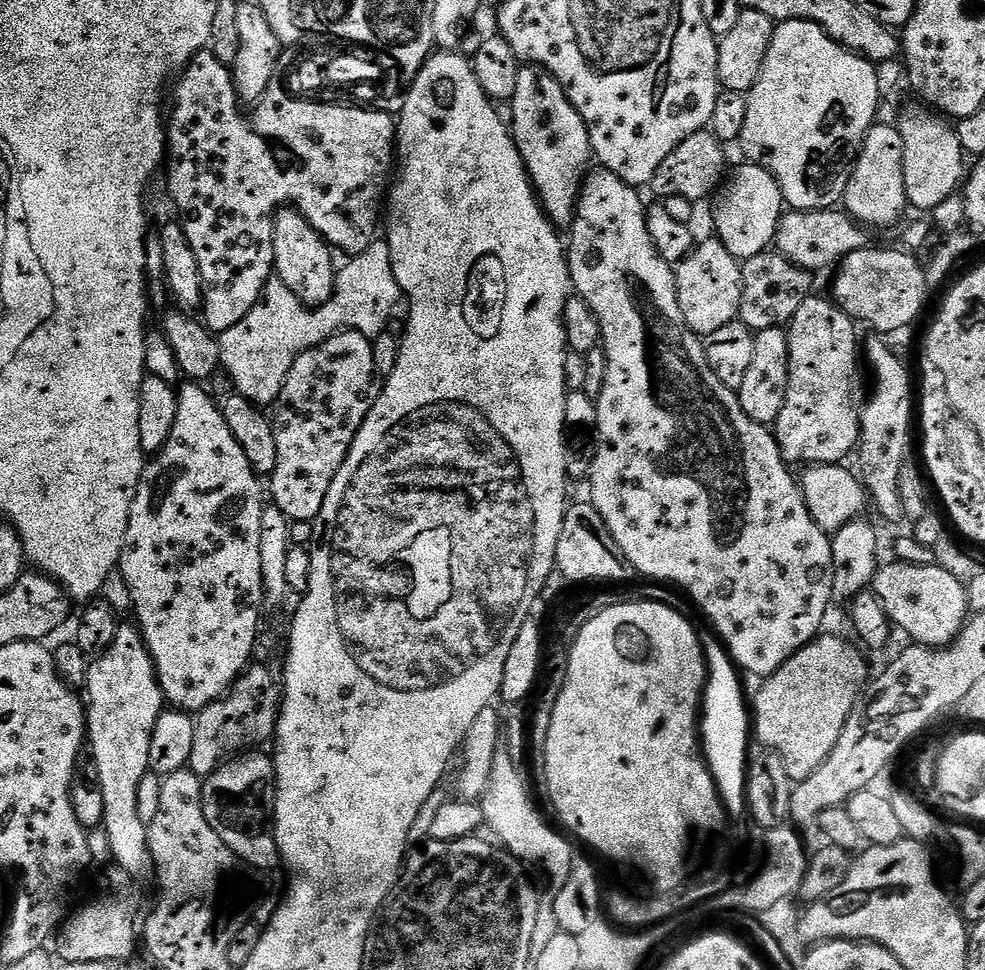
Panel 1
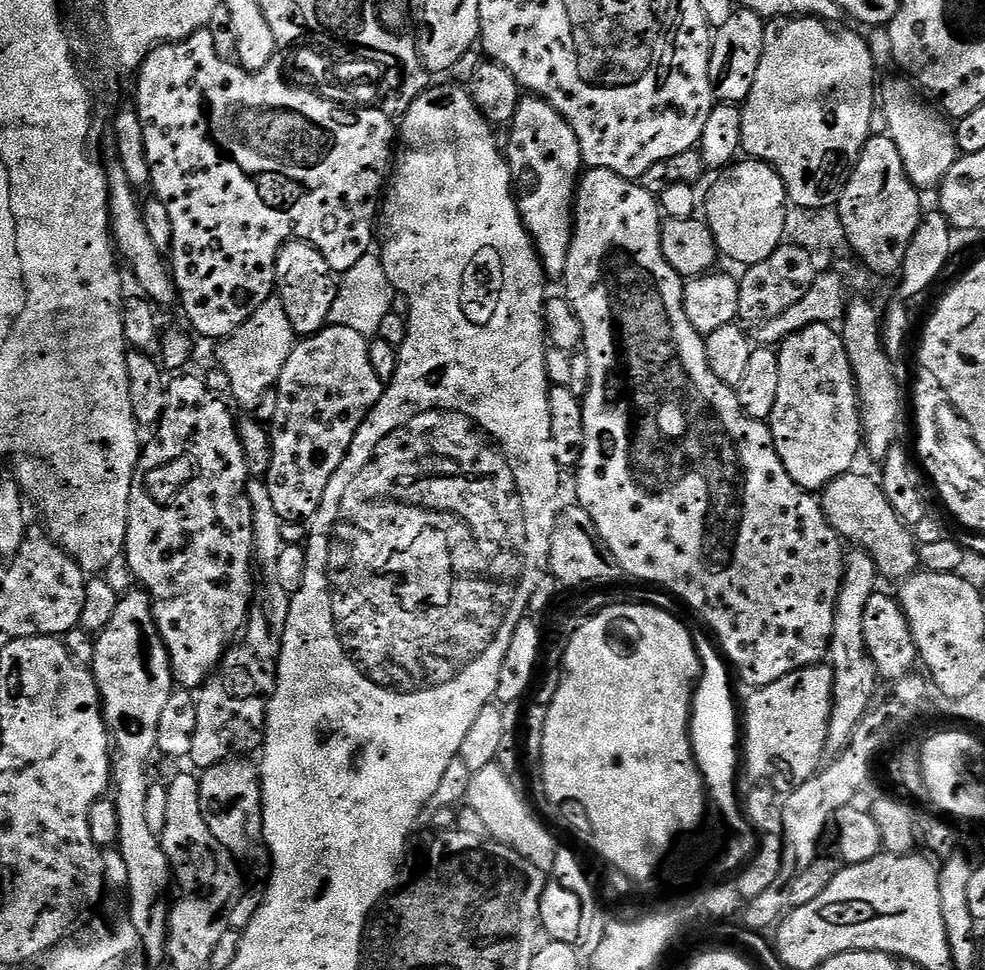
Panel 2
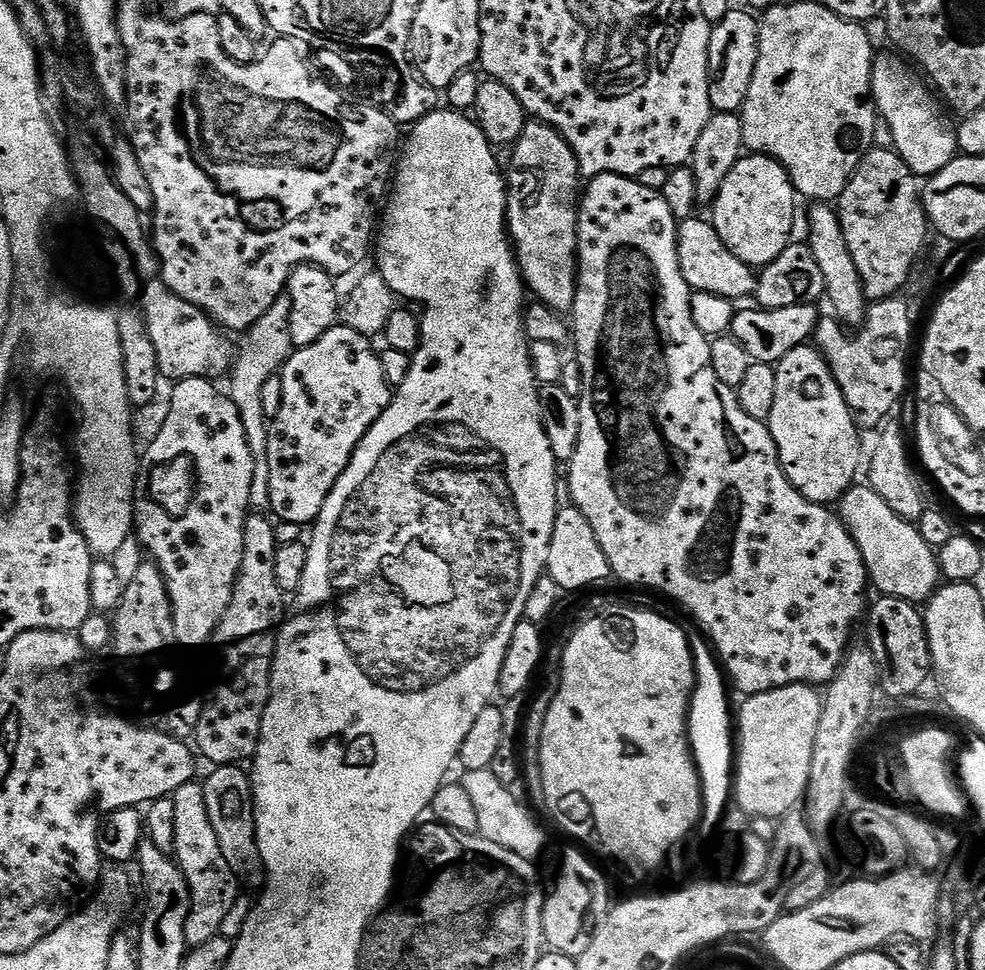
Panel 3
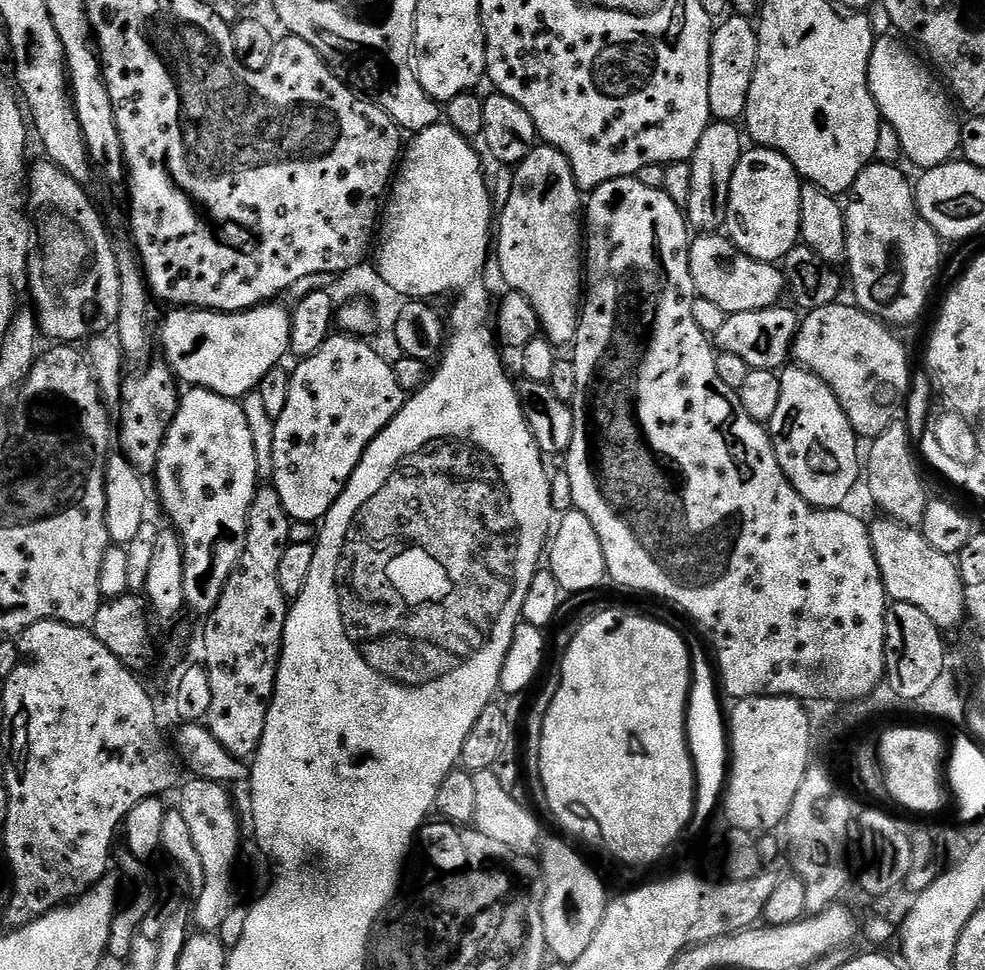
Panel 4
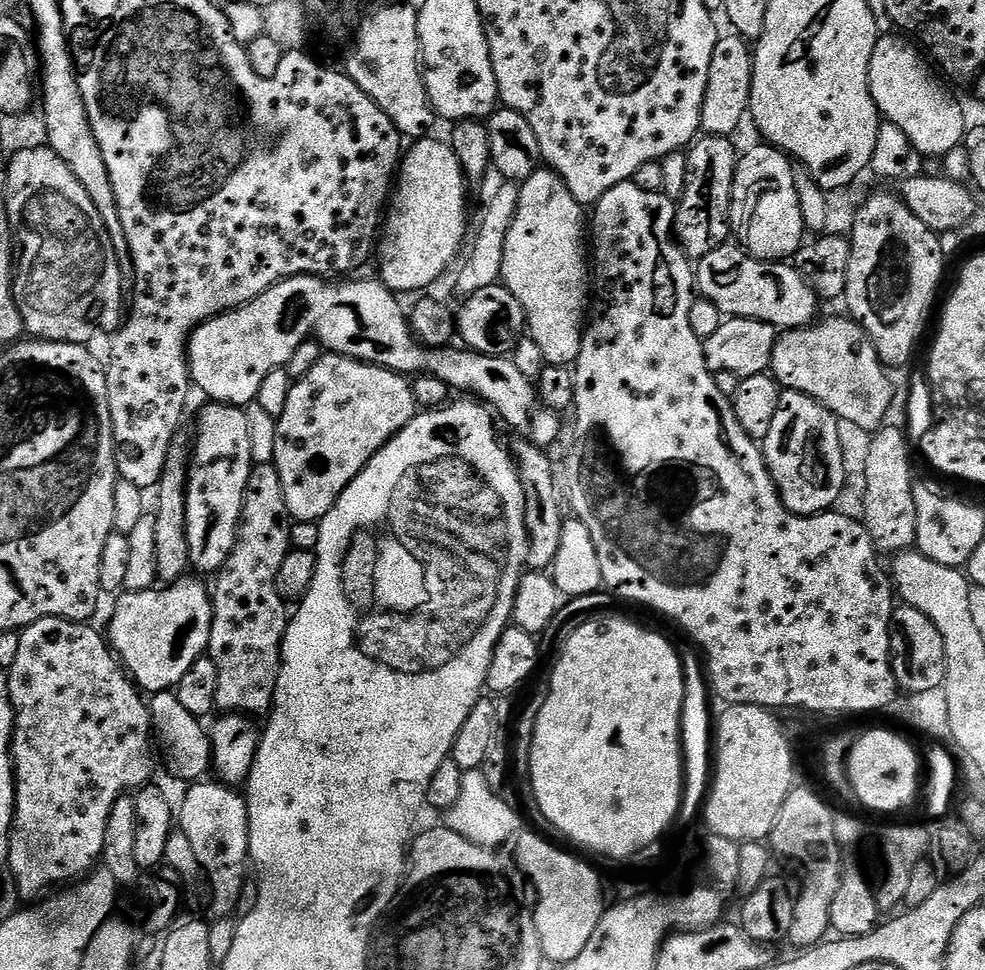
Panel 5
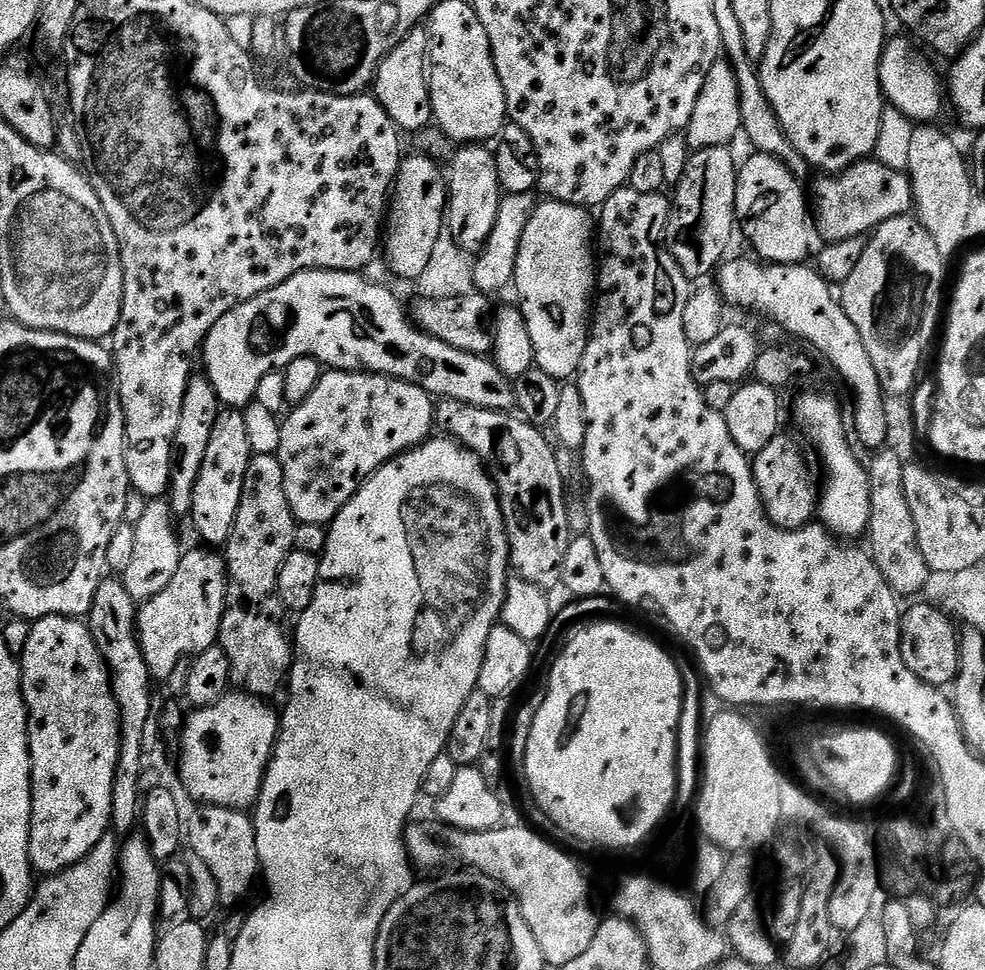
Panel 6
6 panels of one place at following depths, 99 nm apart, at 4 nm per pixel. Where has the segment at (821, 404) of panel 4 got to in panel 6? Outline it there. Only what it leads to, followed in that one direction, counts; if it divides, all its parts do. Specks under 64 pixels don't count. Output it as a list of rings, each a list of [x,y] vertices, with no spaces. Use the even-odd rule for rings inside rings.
[[[781,434],[766,446],[766,450],[755,453],[752,460],[752,473],[758,486],[758,494],[764,503],[764,513],[774,522],[774,526],[786,530],[805,528],[813,523],[818,512],[818,484],[812,481],[808,460],[800,449],[801,441]]]

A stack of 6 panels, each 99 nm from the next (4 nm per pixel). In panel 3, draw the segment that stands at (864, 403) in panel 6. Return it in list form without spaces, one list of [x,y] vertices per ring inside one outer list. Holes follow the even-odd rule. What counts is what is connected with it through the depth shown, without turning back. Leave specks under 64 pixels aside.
[[[693,218],[679,221],[676,237],[678,238],[678,262],[682,266],[682,278],[686,278],[693,292],[718,294],[733,302],[744,302],[756,290],[757,273],[735,256],[716,233],[715,226],[707,219]]]

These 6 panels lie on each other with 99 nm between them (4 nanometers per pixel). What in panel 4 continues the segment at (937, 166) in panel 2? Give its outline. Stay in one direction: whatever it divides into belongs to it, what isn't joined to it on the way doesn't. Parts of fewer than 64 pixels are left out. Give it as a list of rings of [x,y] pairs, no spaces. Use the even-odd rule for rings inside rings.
[[[892,34],[873,39],[870,66],[868,67],[868,85],[883,123],[893,127],[895,133],[898,134],[901,153],[906,157],[906,160],[908,156],[910,163],[917,164],[917,169],[927,170],[936,168],[940,164],[949,163],[957,155],[960,147],[961,121],[956,120],[957,109],[954,107],[949,93],[942,87],[941,81],[931,71],[928,73],[924,69],[925,61],[923,59],[920,61],[907,46],[909,47],[903,39]]]

